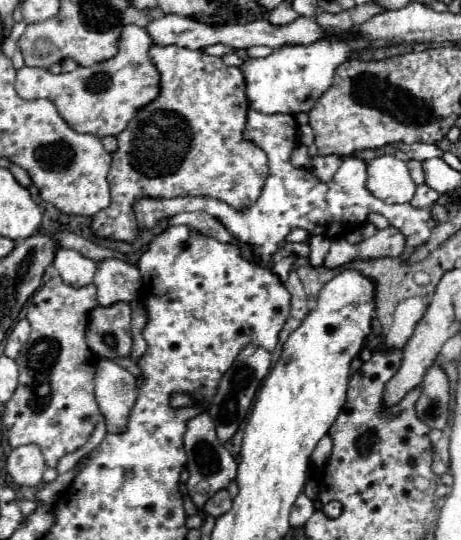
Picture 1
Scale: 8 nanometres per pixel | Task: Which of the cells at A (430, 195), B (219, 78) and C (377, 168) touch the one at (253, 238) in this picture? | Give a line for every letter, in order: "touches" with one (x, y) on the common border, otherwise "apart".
A: touches (418, 207)
B: touches (210, 196)
C: touches (375, 195)

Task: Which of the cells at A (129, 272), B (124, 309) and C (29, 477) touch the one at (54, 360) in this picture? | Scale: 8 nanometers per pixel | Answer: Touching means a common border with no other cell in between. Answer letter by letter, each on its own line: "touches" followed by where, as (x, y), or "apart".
A: touches (95, 293)
B: touches (85, 334)
C: touches (37, 446)

